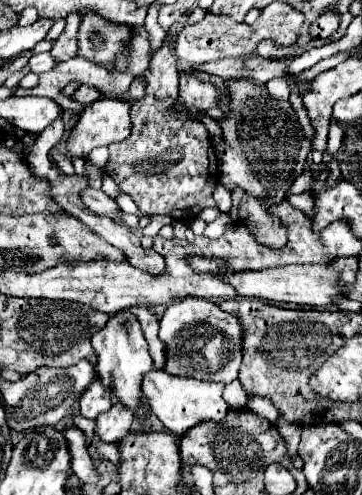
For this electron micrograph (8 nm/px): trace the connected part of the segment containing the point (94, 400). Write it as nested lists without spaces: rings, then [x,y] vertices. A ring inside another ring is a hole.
[[[94,381],[80,397],[80,415],[86,419],[96,419],[98,413],[104,413],[112,407],[112,393],[100,381]]]

